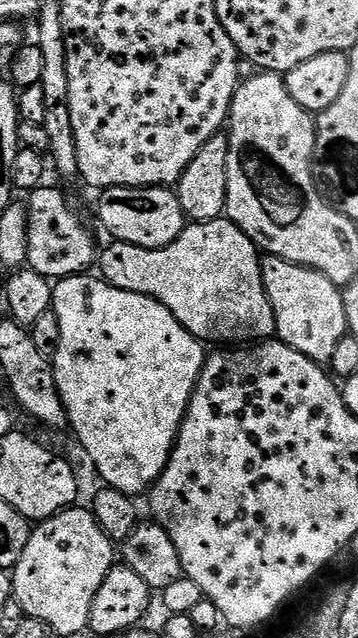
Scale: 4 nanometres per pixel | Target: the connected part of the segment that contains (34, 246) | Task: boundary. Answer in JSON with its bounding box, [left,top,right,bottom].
[27,186,98,278]

